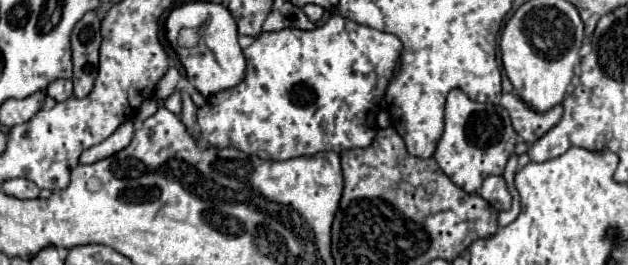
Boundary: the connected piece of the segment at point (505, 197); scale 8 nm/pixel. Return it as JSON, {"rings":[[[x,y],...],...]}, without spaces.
{"rings":[[[493,175],[493,177],[487,177],[483,181],[483,187],[481,187],[481,197],[487,199],[497,211],[505,211],[511,207],[511,193],[509,193],[509,187],[505,183],[505,179],[501,175]]]}

